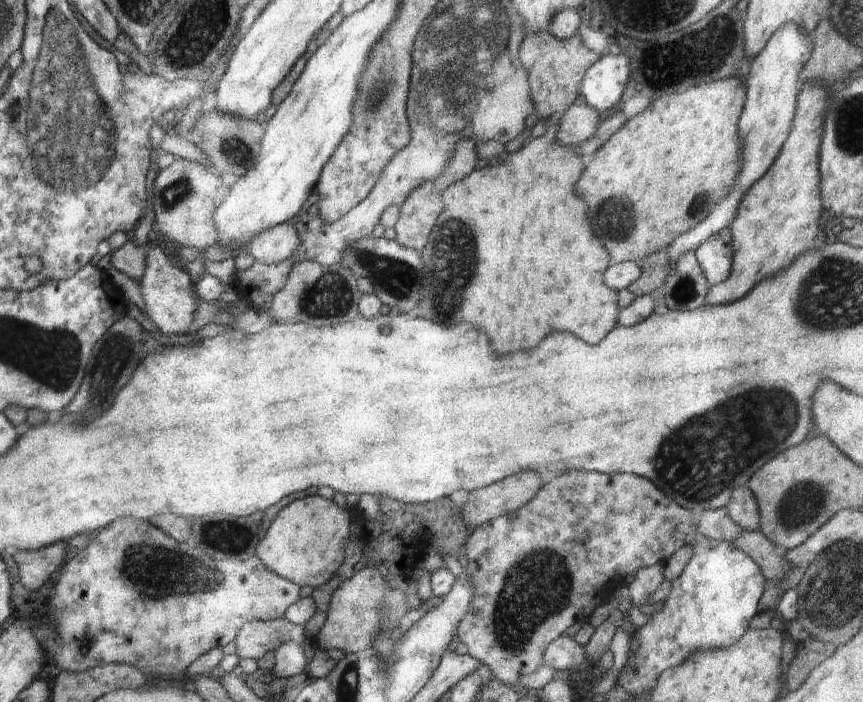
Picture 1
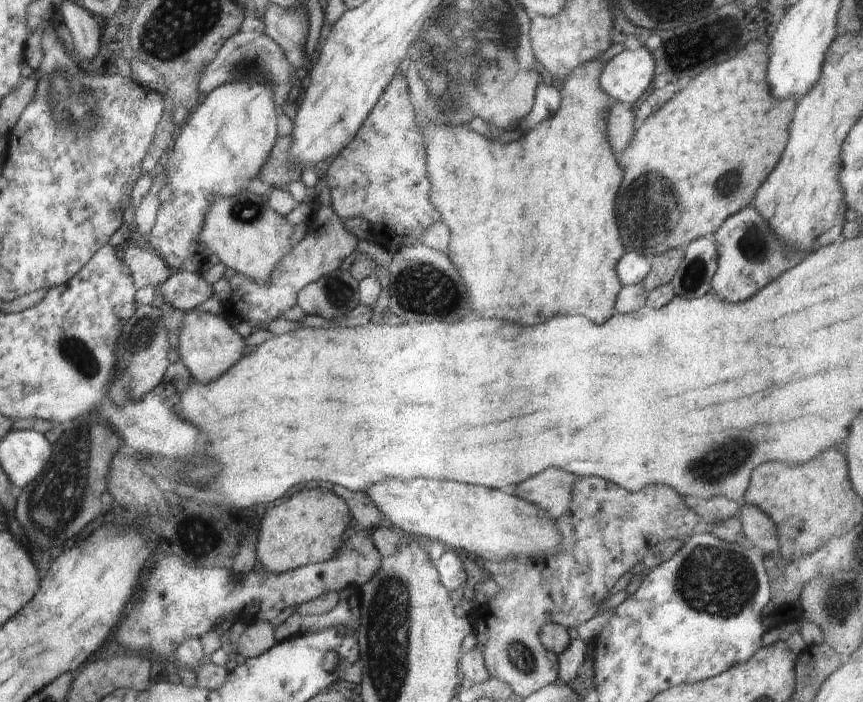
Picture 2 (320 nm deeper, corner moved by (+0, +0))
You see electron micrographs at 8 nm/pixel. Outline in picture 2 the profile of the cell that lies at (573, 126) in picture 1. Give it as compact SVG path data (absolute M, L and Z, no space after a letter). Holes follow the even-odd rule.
M614 104L608 114L608 140L616 156L622 154L622 150L628 146L634 132L632 124L634 124L632 110L626 108L624 104Z

